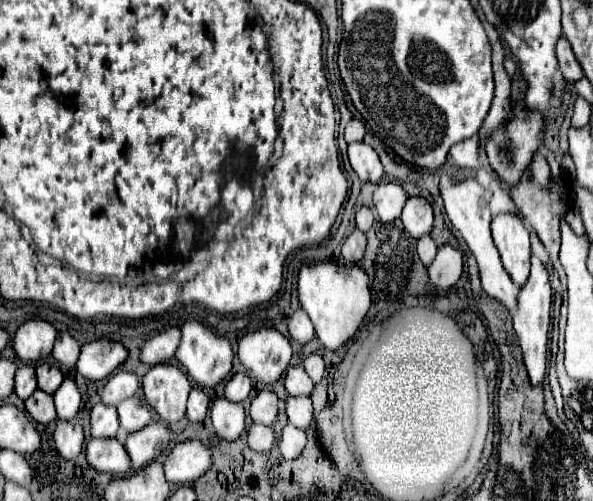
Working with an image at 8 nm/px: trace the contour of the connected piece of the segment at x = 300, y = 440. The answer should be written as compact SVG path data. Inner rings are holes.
M286 424L286 428L282 430L282 436L280 436L280 452L286 460L292 460L292 458L298 458L306 446L306 430L300 430L292 424Z

